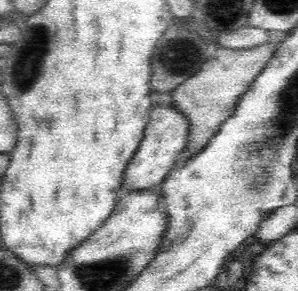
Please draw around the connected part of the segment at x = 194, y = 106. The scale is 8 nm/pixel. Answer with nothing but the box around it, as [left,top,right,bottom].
[170,36,281,157]

